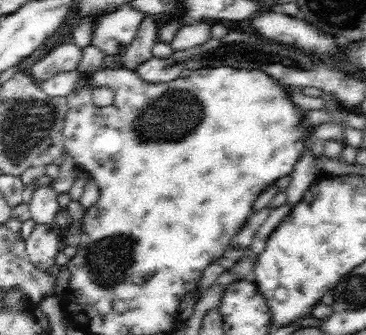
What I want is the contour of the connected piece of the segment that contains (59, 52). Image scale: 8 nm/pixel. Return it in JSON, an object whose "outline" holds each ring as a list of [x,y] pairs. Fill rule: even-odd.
{"outline":[[[74,43],[63,44],[37,61],[28,74],[36,84],[44,83],[58,73],[75,71],[81,57],[82,51]]]}

